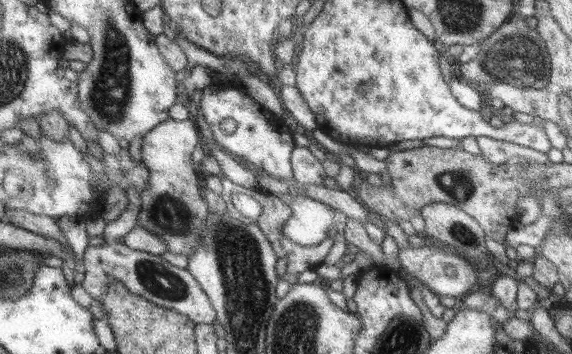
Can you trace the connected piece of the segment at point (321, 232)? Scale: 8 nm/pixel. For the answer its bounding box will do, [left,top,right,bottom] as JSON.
[278,190,350,265]

